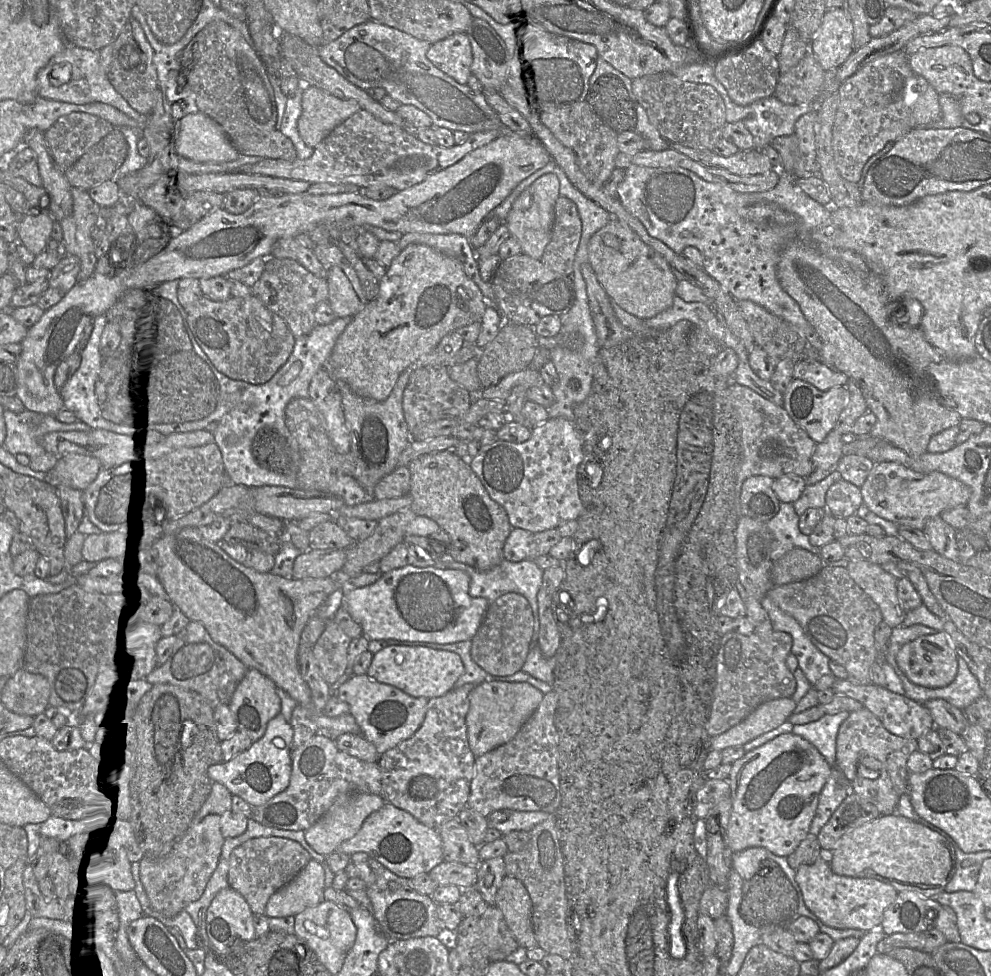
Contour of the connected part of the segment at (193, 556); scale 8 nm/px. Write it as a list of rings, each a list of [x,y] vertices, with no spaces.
[[[183,528],[173,536],[167,536],[156,546],[159,576],[166,596],[177,610],[190,621],[200,622],[213,641],[224,646],[248,668],[255,668],[268,676],[277,687],[287,691],[299,704],[313,709],[309,685],[300,673],[298,650],[301,634],[309,620],[327,598],[338,590],[343,594],[350,578],[341,570],[326,578],[287,579],[273,573],[260,573],[232,559],[219,544],[201,536],[197,528]]]

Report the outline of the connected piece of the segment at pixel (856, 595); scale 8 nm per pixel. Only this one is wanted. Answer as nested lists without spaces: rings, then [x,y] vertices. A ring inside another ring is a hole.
[[[825,566],[816,575],[799,581],[773,586],[767,596],[802,627],[810,641],[826,656],[845,667],[848,680],[855,685],[872,684],[871,667],[877,662],[874,633],[883,621],[879,606],[851,577],[848,567]]]

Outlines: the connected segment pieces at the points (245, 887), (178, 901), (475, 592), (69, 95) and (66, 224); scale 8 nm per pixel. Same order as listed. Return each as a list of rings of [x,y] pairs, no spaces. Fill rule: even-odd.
[[[274,836],[251,838],[231,852],[228,888],[244,897],[254,915],[265,914],[269,898],[289,884],[311,859],[308,851],[297,841]]]
[[[213,782],[207,800],[192,820],[187,831],[175,843],[172,850],[162,858],[144,856],[140,860],[140,880],[154,911],[164,917],[171,918],[183,911],[188,904],[197,901],[202,896],[221,856],[225,840],[221,832],[221,816],[232,811],[232,796],[233,794],[225,785],[220,782]]]
[[[446,555],[446,559],[438,559],[435,562],[435,565],[440,569],[454,569],[466,572],[470,577],[469,595],[471,597],[485,598],[491,604],[507,593],[518,593],[524,596],[533,612],[534,621],[536,622],[535,632],[539,634],[540,623],[537,594],[542,584],[543,570],[537,566],[534,560],[526,559],[520,562],[503,560],[500,564],[487,571],[478,571],[471,566],[456,562],[449,555]]]
[[[66,37],[65,40],[65,49],[54,55],[53,58],[61,55],[70,56],[70,67],[66,67],[67,72],[61,76],[61,79],[56,81],[52,80],[52,77],[54,78],[55,74],[54,70],[52,70],[54,65],[47,64],[45,67],[43,67],[37,74],[38,95],[46,99],[71,102],[75,104],[85,104],[91,102],[102,102],[109,104],[127,114],[131,118],[136,119],[138,122],[140,122],[142,127],[143,122],[146,119],[146,115],[140,114],[133,109],[127,100],[110,83],[107,74],[101,72],[99,68],[99,50],[81,48],[71,43]]]
[[[72,187],[73,212],[59,223],[63,230],[64,255],[75,255],[80,259],[80,271],[77,281],[88,279],[95,271],[97,258],[94,253],[94,230],[101,222],[101,208],[89,196],[87,190]]]

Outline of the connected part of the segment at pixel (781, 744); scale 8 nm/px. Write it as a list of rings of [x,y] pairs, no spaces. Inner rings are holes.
[[[793,732],[775,737],[731,764],[732,810],[727,828],[732,853],[763,847],[787,857],[807,837],[832,766],[815,746]]]

